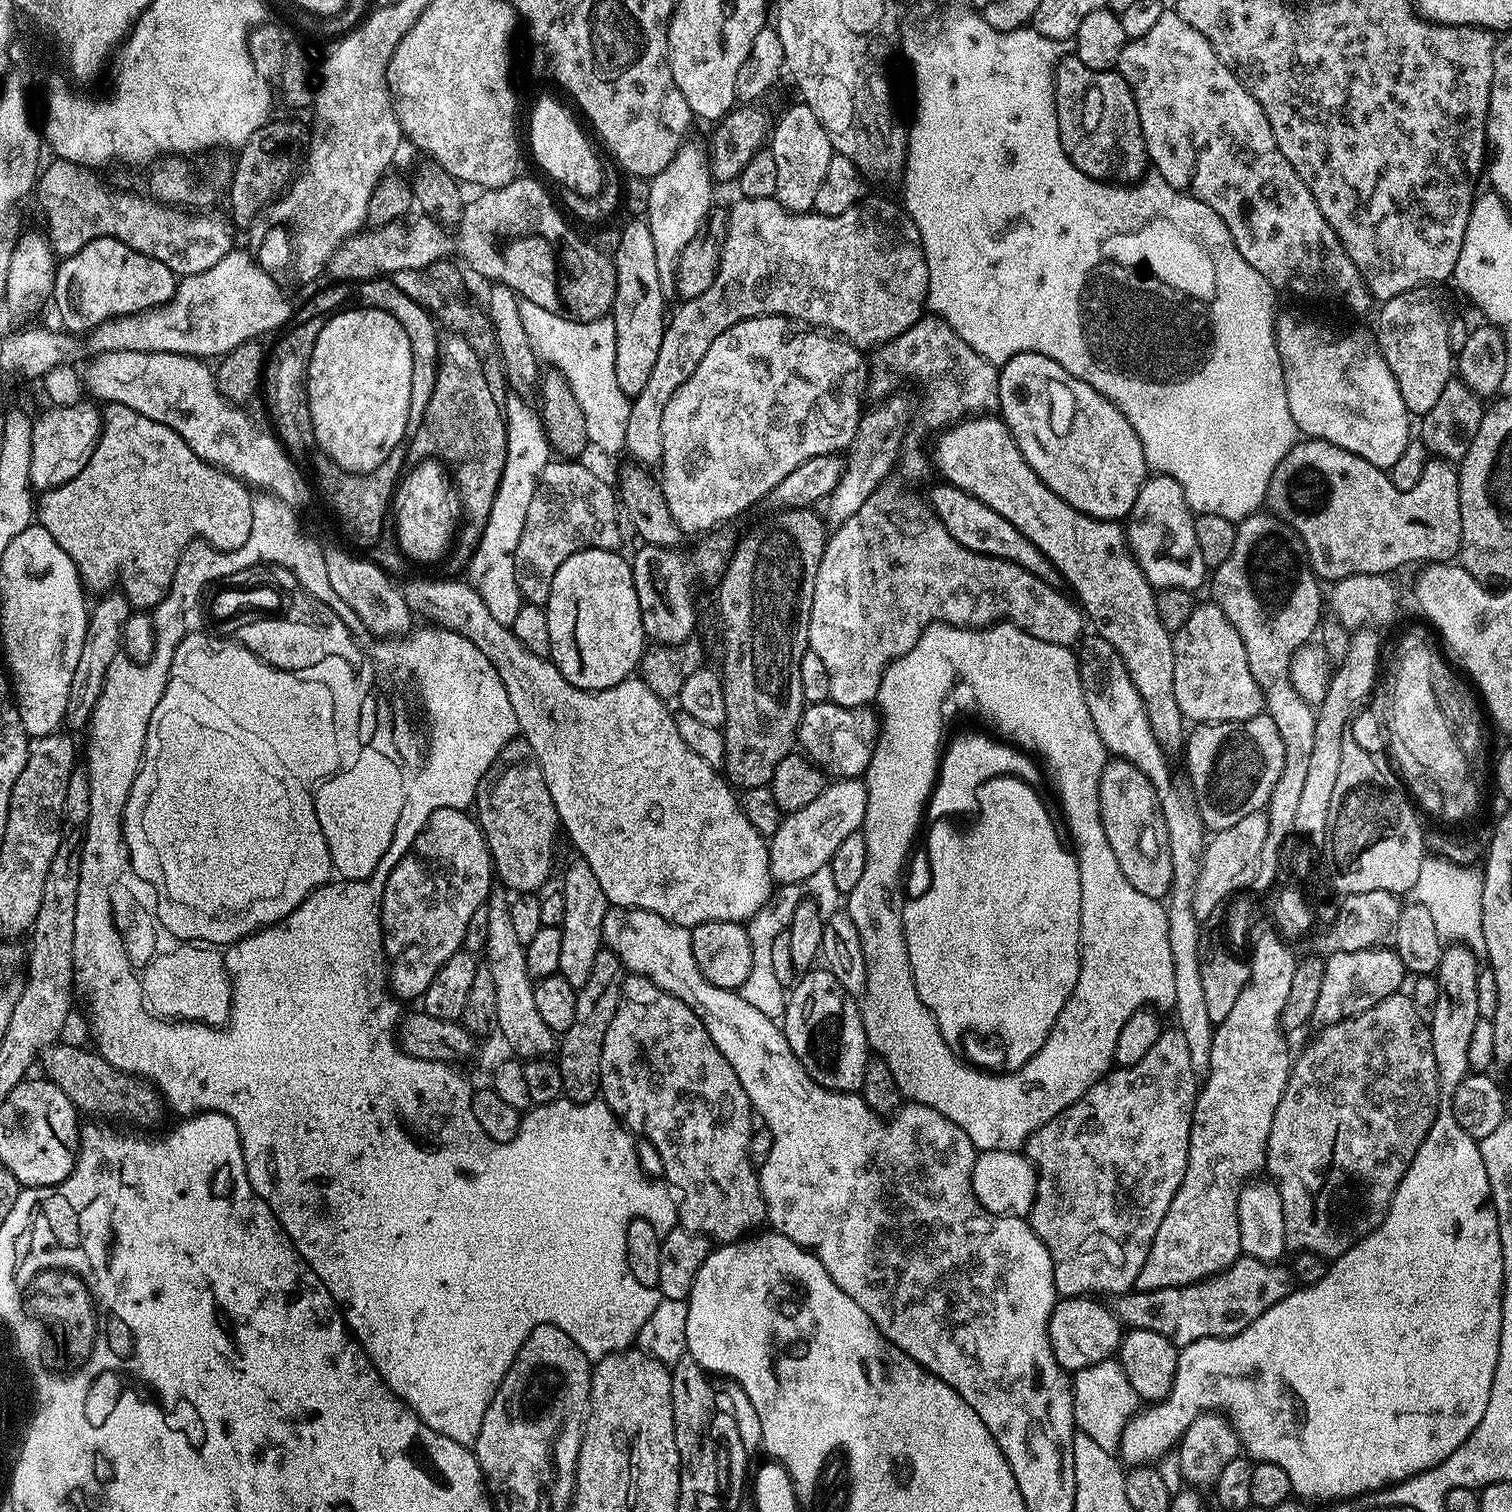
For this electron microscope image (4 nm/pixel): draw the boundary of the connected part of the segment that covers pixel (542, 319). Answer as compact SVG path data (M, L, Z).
M525 299L519 301L519 309L520 322L537 361L541 365L549 364L563 376L578 402L604 400L604 440L608 444L616 444L620 436L626 438L626 422L630 422L633 401L618 386L618 377L614 374L616 335L611 315L605 314L596 320L570 320Z

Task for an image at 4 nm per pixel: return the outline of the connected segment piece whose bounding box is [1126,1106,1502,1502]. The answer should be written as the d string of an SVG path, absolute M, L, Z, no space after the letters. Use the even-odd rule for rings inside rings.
M1444 1106L1441 1107L1440 1112L1436 1115L1434 1126L1430 1126L1430 1134L1426 1134L1422 1146L1418 1146L1418 1154L1414 1158L1412 1165L1406 1170L1406 1174L1402 1178L1398 1190L1392 1195L1392 1204L1389 1206L1383 1222L1381 1222L1369 1236L1363 1236L1362 1239L1356 1241L1347 1252L1343 1252L1342 1255L1335 1257L1335 1259L1327 1265L1327 1272L1320 1281L1305 1283L1303 1286L1297 1287L1286 1298L1282 1298L1282 1302L1270 1306L1270 1310L1266 1310L1266 1314L1254 1318L1254 1322L1250 1322L1250 1326L1246 1326L1246 1328L1238 1334L1226 1336L1223 1340L1219 1340L1218 1338L1202 1338L1201 1340L1195 1340L1194 1342L1183 1345L1178 1352L1177 1375L1173 1392L1167 1400L1153 1403L1150 1412L1146 1413L1144 1416L1142 1414L1140 1417L1133 1419L1128 1428L1129 1436L1126 1440L1126 1448L1128 1444L1130 1451L1142 1451L1144 1448L1144 1440L1140 1436L1152 1436L1152 1440L1156 1444L1175 1445L1183 1429L1190 1426L1194 1410L1199 1410L1204 1414L1223 1414L1228 1423L1232 1425L1233 1431L1236 1432L1236 1437L1240 1440L1241 1449L1243 1449L1253 1461L1262 1464L1282 1466L1282 1470L1286 1470L1286 1478L1290 1478L1290 1486L1297 1497L1300 1495L1304 1500L1335 1502L1337 1500L1351 1500L1354 1496L1364 1496L1367 1492L1379 1492L1380 1489L1386 1488L1390 1484L1397 1484L1400 1480L1405 1480L1414 1474L1425 1472L1428 1468L1433 1468L1442 1462L1446 1462L1446 1458L1450 1458L1450 1454L1454 1454L1454 1450L1458 1450L1458 1446L1462 1446L1462 1442L1466 1442L1466 1438L1470 1438L1474 1426L1478 1426L1478 1422L1482 1422L1482 1414L1486 1414L1486 1402L1490 1402L1490 1386L1494 1382L1494 1366L1498 1366L1498 1346L1500 1345L1500 1335L1502 1334L1501 1294L1502 1246L1498 1238L1498 1218L1496 1217L1496 1212L1492 1209L1490 1182L1486 1178L1486 1166L1482 1166L1480 1145L1473 1136L1466 1134L1466 1130L1462 1130L1462 1126L1458 1126L1458 1122L1454 1118L1451 1107Z

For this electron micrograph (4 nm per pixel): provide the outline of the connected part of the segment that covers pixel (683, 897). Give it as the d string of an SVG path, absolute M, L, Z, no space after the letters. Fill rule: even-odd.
M460 578L443 579L416 580L413 584L403 585L402 591L406 606L417 617L426 616L430 619L427 621L439 622L443 629L462 634L470 642L474 642L474 646L478 646L478 650L482 650L482 654L486 654L490 658L490 662L498 670L498 674L506 686L506 692L510 694L510 706L514 706L519 731L522 733L523 739L531 745L540 765L544 767L544 777L548 783L550 798L554 798L559 823L562 825L563 831L564 828L568 831L573 846L580 851L577 853L587 860L590 868L594 870L594 876L598 878L598 883L601 884L609 905L618 908L641 908L689 930L698 927L702 922L718 922L719 920L747 922L761 911L770 900L770 896L768 897L769 841L766 839L765 833L752 823L738 796L736 800L735 794L737 795L737 793L734 791L733 785L729 784L717 769L702 762L702 758L698 758L698 754L694 754L694 750L690 750L690 746L686 746L686 742L682 742L682 734L678 734L675 715L671 711L668 713L668 708L664 705L667 703L661 696L654 694L654 690L650 690L650 686L646 686L639 678L623 680L618 686L610 686L601 692L588 692L585 688L579 688L566 682L566 678L556 669L551 659L522 646L522 642L507 625L500 624L496 618L491 617L490 610L486 610L486 602L482 602L482 598L471 583Z

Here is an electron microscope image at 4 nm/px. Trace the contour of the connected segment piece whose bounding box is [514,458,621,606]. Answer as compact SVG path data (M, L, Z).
M553 459L542 470L534 498L530 498L526 526L522 526L522 538L518 538L518 550L514 554L514 578L518 578L520 595L529 604L547 605L554 574L558 574L558 566L570 554L583 548L621 547L617 493L613 485L611 488L598 473L580 463L584 462Z

